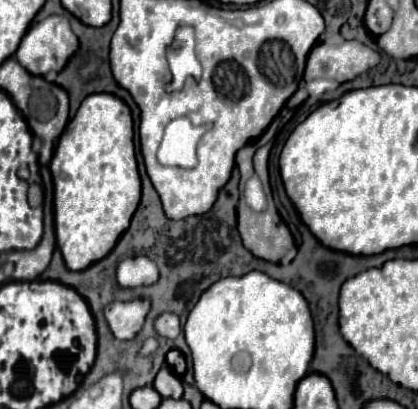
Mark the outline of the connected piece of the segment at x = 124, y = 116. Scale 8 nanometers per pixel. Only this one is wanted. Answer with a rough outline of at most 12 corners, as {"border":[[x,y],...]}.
{"border":[[80,103],[50,161],[54,231],[82,271],[142,191],[126,103]]}

